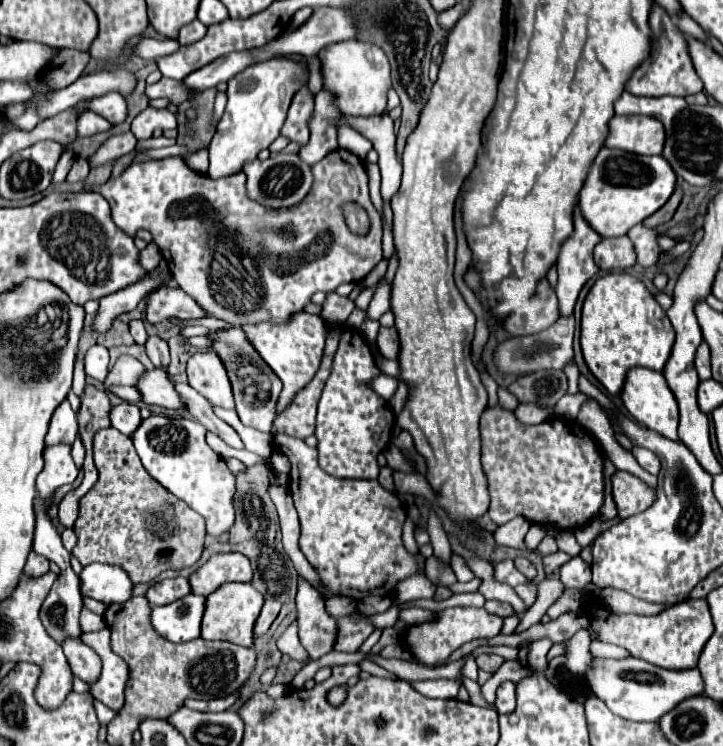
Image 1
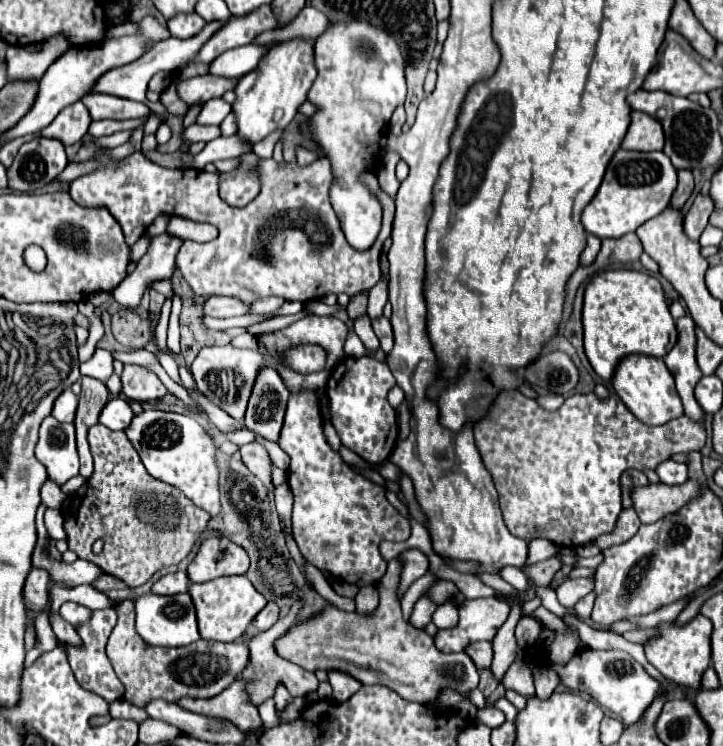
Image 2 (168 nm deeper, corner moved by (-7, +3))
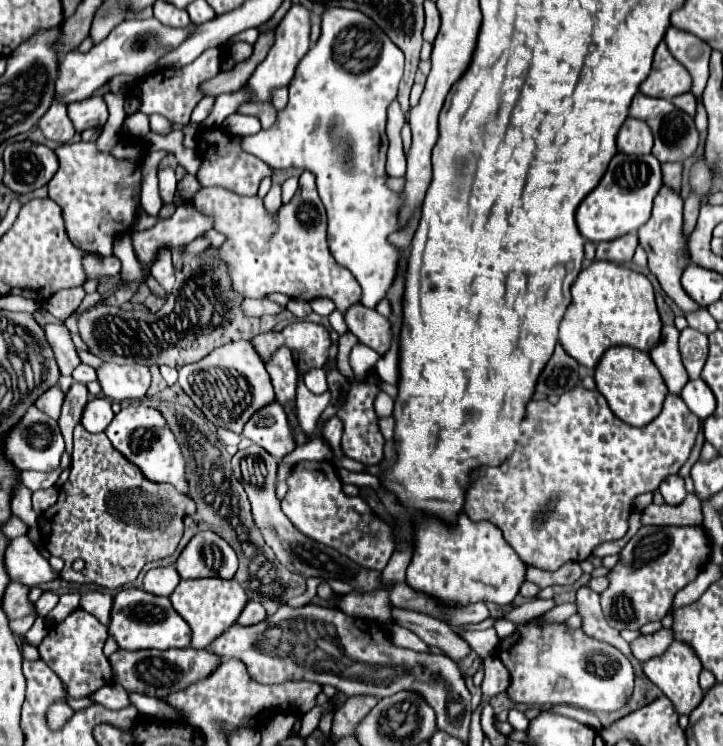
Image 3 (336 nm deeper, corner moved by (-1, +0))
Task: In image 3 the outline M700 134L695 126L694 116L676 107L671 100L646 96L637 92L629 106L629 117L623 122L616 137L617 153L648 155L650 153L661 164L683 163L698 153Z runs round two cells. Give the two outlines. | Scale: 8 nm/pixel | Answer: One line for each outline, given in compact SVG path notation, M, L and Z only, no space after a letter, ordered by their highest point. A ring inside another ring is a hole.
M638 91L629 106L629 117L643 120L650 127L655 138L651 153L661 164L683 163L687 158L690 159L698 153L700 134L695 126L694 116L686 114L685 110L676 107L671 100L646 96Z
M628 117L616 137L617 153L648 155L655 145L650 127L643 120Z

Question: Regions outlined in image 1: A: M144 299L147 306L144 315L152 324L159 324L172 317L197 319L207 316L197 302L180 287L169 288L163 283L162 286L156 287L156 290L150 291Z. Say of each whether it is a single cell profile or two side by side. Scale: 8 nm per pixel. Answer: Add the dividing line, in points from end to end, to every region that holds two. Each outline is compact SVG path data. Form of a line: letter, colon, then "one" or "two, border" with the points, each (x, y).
A: one

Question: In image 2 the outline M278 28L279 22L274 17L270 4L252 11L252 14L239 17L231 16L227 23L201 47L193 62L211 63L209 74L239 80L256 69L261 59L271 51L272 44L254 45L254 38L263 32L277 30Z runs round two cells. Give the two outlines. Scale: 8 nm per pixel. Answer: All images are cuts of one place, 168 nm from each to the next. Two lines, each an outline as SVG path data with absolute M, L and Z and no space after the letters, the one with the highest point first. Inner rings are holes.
M270 4L252 11L252 14L231 16L227 23L201 47L193 62L212 63L225 51L253 44L256 36L278 28L279 22L274 17Z
M248 44L225 51L212 61L209 74L239 80L256 69L261 59L271 51L271 46Z

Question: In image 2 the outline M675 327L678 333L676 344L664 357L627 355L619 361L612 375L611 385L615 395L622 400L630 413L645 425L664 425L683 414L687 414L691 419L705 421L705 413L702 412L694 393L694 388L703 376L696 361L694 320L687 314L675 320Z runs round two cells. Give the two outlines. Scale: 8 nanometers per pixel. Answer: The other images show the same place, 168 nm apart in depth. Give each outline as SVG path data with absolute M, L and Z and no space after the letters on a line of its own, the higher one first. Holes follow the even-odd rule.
M687 314L685 317L675 320L675 327L678 333L676 344L661 358L674 376L684 414L687 414L691 419L704 422L705 413L702 412L694 393L694 388L703 376L696 361L694 320Z
M643 354L623 357L614 370L611 385L614 387L615 395L622 400L630 413L645 425L664 425L684 414L674 376L662 358L652 358Z

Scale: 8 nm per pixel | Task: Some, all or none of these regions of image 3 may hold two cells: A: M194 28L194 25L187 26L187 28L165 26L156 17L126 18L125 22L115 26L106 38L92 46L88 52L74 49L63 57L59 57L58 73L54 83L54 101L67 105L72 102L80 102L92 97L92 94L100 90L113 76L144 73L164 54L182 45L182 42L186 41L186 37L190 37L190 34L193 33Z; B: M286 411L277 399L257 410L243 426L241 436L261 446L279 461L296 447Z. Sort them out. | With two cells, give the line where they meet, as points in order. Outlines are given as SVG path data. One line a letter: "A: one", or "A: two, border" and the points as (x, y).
A: one
B: one

